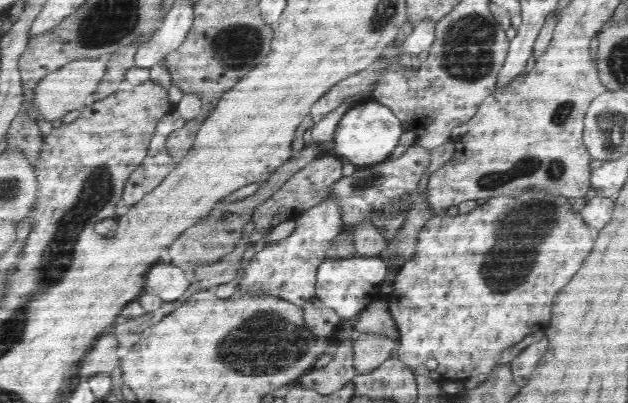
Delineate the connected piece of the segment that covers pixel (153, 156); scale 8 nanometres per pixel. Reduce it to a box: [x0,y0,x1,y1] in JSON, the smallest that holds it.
[122,111,187,208]

